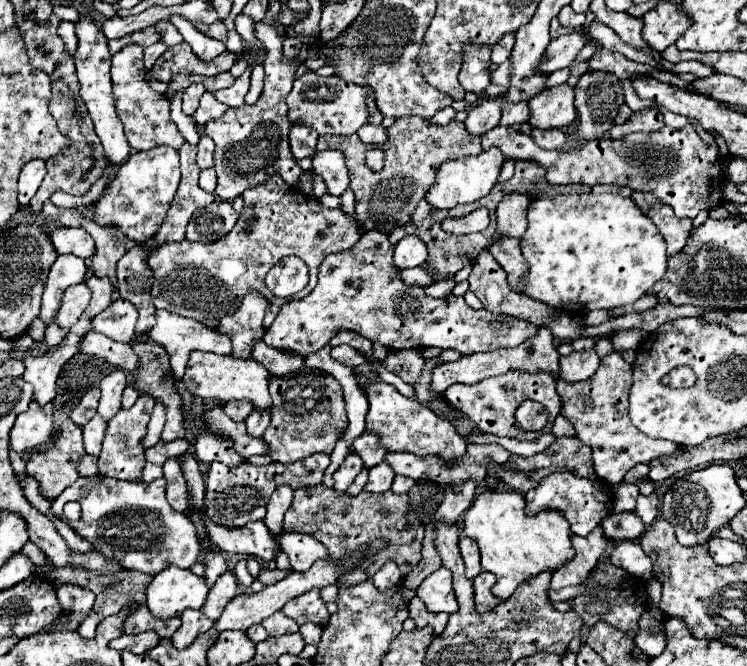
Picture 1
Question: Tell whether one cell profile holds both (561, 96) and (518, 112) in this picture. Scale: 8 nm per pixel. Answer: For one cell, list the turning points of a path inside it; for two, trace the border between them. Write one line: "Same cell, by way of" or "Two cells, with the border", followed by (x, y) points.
Two cells, with the border (528, 101), (528, 109), (530, 109), (532, 114), (531, 119), (528, 119), (528, 122)

